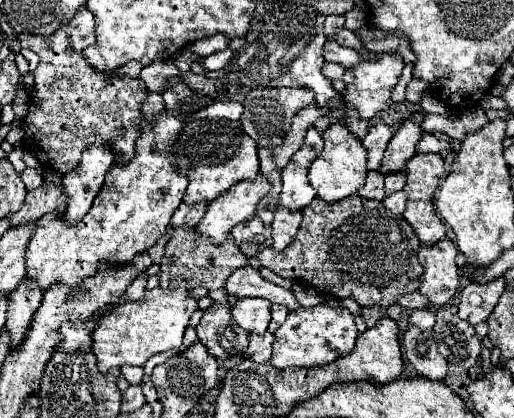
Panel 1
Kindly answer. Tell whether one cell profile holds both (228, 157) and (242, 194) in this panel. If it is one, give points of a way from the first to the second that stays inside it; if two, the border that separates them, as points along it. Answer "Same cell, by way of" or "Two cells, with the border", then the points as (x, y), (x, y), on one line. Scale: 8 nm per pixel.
Two cells, with the border (207, 203), (222, 196), (223, 193), (234, 188), (235, 185), (242, 184), (243, 181), (254, 181), (258, 174), (260, 174)

